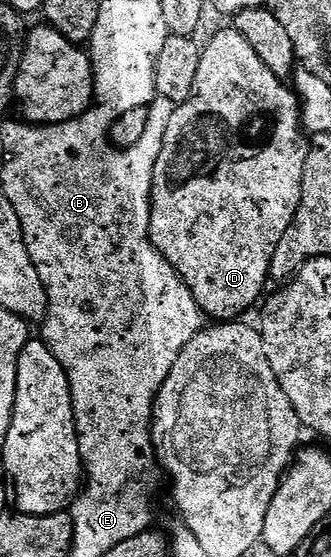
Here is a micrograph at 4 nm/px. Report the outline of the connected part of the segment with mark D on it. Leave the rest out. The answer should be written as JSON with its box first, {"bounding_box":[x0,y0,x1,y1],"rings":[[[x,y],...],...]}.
{"bounding_box":[150,27,308,323],"rings":[[[232,27],[222,29],[214,38],[211,39],[207,45],[204,45],[202,54],[200,55],[200,71],[196,73],[196,83],[194,84],[194,96],[183,105],[177,106],[173,110],[174,114],[166,121],[166,134],[162,137],[162,145],[157,146],[156,156],[153,158],[154,174],[152,175],[152,191],[150,192],[150,241],[152,244],[158,246],[158,254],[163,257],[178,272],[178,277],[188,287],[188,291],[192,291],[192,299],[196,299],[196,303],[202,308],[203,314],[207,318],[211,317],[211,322],[214,323],[234,323],[239,320],[241,313],[246,313],[254,304],[257,306],[263,300],[264,292],[262,288],[265,287],[266,281],[271,278],[270,268],[272,267],[272,259],[276,255],[276,247],[280,247],[280,239],[284,239],[284,231],[288,231],[288,227],[292,223],[292,219],[296,215],[298,205],[302,201],[302,186],[305,182],[304,163],[306,162],[306,155],[308,152],[308,141],[304,136],[302,128],[302,118],[300,116],[300,101],[296,96],[295,90],[289,84],[284,83],[283,78],[272,75],[272,71],[268,71],[268,67],[264,67],[264,62],[260,60],[260,55],[256,55],[256,51],[252,51],[252,46],[248,44],[248,39],[244,39],[244,35],[240,35]]]}

